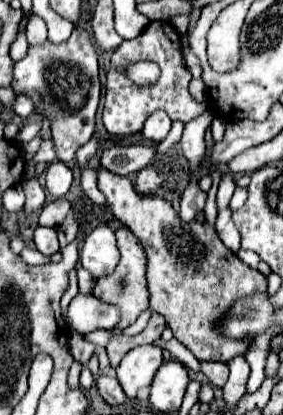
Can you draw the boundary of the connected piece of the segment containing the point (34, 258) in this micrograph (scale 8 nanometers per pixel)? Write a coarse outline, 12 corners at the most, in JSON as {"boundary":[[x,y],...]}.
{"boundary":[[25,247],[20,253],[22,259],[33,266],[45,265],[50,257],[36,249]]}

